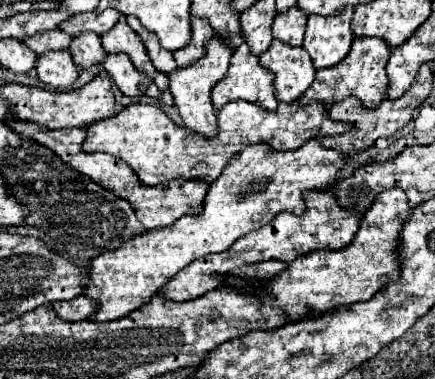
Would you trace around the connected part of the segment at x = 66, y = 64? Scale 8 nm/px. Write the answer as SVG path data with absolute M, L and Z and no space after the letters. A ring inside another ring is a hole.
M58 50L38 56L34 70L38 78L54 90L68 90L78 78L78 68L72 62L68 50Z

